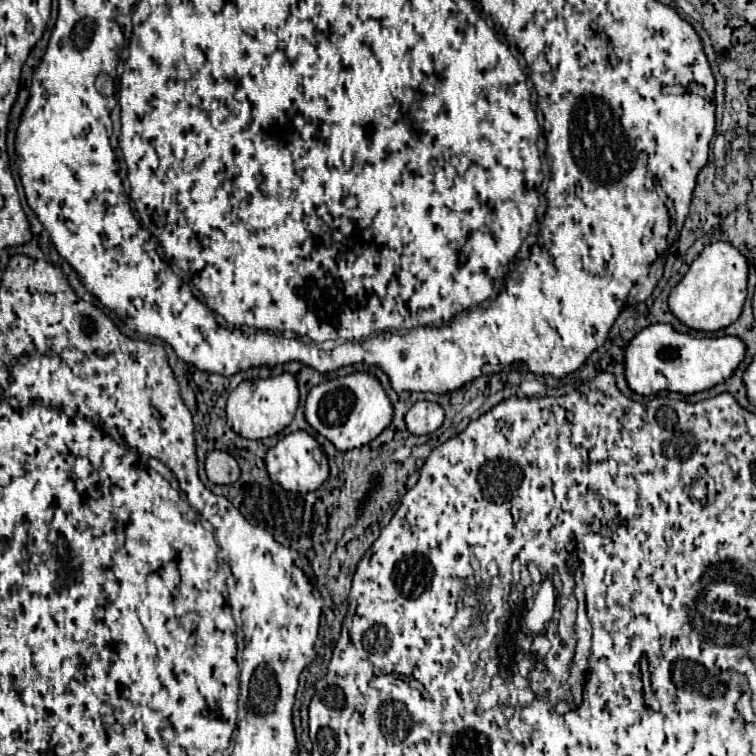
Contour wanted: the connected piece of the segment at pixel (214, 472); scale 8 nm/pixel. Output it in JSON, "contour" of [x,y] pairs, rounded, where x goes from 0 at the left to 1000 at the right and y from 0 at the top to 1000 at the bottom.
{"contour":[[[279,597],[271,607],[271,626],[279,639],[287,642],[303,642],[311,639],[316,631],[316,615],[313,610],[295,597]]]}

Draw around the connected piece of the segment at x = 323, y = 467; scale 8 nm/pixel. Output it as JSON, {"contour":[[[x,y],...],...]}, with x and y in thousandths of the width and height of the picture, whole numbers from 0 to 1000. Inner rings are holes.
{"contour":[[[403,570],[385,573],[385,575],[374,578],[364,591],[358,591],[351,604],[351,618],[353,618],[353,626],[361,634],[361,639],[374,644],[377,649],[401,652],[401,655],[409,649],[417,649],[435,628],[435,615],[433,615],[433,604],[427,599],[427,594]]]}

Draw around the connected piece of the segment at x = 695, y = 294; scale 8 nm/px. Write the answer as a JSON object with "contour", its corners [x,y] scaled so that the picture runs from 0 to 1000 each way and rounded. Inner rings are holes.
{"contour":[[[948,319],[935,324],[914,348],[906,366],[885,390],[885,411],[911,435],[951,438],[972,427],[988,393],[988,345],[964,321]]]}

